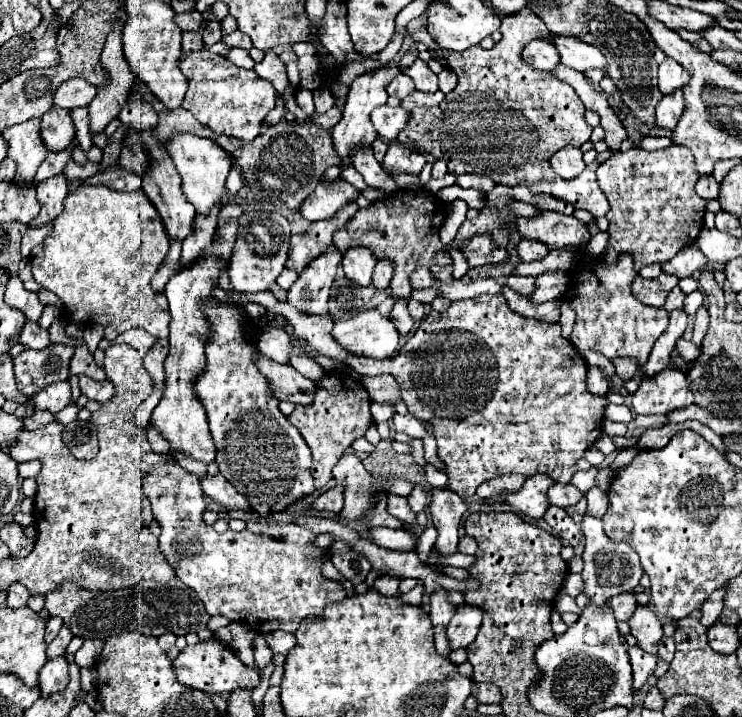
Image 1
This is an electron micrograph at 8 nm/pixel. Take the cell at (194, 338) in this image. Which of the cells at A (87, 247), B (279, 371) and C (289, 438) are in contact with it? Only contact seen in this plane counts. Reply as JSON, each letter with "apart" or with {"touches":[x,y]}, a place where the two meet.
{"A":{"touches":[169,324]},"B":"apart","C":{"touches":[200,373]}}

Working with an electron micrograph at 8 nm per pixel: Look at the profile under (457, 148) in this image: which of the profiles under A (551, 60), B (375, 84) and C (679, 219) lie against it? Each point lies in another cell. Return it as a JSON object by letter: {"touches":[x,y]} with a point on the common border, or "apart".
{"A":{"touches":[525,60]},"B":"apart","C":{"touches":[603,192]}}

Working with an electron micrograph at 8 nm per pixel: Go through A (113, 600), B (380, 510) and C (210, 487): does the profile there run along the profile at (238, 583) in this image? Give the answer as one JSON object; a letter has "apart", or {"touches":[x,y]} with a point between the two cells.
{"A":{"touches":[195,593]},"B":"apart","C":{"touches":[203,490]}}

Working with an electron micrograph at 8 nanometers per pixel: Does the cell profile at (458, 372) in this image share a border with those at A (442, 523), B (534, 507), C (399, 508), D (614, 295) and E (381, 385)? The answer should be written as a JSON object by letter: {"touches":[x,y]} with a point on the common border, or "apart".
{"A":{"touches":[456,493]},"B":{"touches":[542,473]},"C":"apart","D":{"touches":[574,347]},"E":{"touches":[392,376]}}

